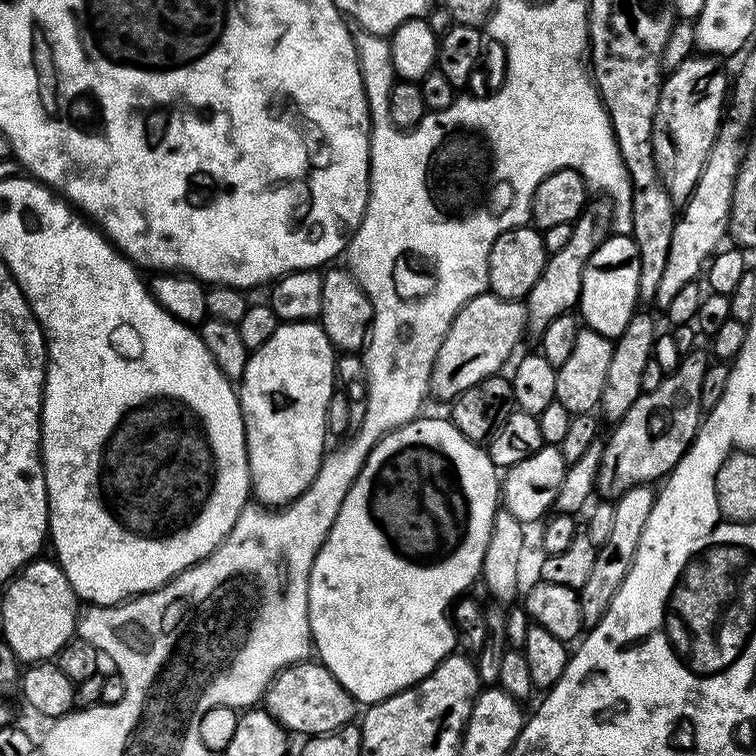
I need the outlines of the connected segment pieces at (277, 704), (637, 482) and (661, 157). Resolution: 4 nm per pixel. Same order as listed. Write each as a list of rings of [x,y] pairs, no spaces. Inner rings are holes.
[[[301,662],[284,668],[269,684],[267,692],[262,697],[262,704],[267,712],[289,733],[301,732],[304,738],[324,736],[327,732],[336,732],[340,728],[349,727],[353,723],[352,715],[356,711],[358,712],[356,701],[330,674],[330,670],[319,662]]]
[[[693,350],[680,360],[681,364],[676,369],[669,371],[664,380],[658,386],[658,390],[641,392],[640,397],[626,410],[626,414],[618,421],[615,421],[612,433],[608,440],[603,443],[604,453],[602,462],[598,466],[596,475],[597,497],[608,502],[619,500],[622,494],[626,494],[632,488],[651,485],[651,480],[663,481],[668,473],[676,468],[676,463],[683,458],[686,450],[692,445],[692,440],[702,423],[702,409],[700,399],[702,398],[702,380],[706,374],[710,360],[707,355],[703,356],[699,350]]]
[[[693,54],[663,77],[652,127],[652,157],[673,205],[687,204],[726,116],[730,76],[711,54]]]

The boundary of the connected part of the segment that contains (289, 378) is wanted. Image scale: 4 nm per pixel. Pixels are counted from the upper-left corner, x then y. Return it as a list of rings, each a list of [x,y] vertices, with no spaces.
[[[312,320],[277,323],[270,342],[249,355],[238,395],[248,443],[250,492],[261,505],[279,510],[314,482],[326,455],[324,438],[336,359],[323,328]]]

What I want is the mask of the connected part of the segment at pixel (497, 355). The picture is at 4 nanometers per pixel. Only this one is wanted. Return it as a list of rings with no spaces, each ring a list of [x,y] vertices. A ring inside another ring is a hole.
[[[485,294],[466,301],[458,310],[450,330],[444,335],[442,346],[434,360],[432,375],[428,377],[428,387],[433,397],[451,402],[462,390],[470,390],[478,382],[497,375],[500,368],[512,356],[512,351],[520,344],[520,335],[525,335],[528,323],[527,307],[519,300],[503,300],[501,296]]]

